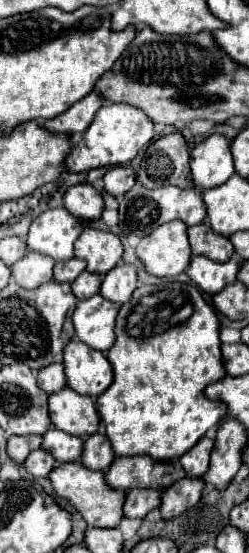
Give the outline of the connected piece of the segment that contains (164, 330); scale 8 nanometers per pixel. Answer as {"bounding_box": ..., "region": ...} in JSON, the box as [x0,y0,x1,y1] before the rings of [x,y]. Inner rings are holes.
{"bounding_box":[96,281,228,461],"region":[[[166,281],[164,285],[142,285],[134,291],[130,301],[120,307],[116,343],[106,355],[114,367],[114,381],[96,397],[96,409],[118,457],[150,455],[156,461],[174,461],[192,449],[208,429],[220,423],[228,413],[226,403],[204,397],[206,385],[216,383],[226,375],[220,347],[218,313],[206,303],[194,283]]]}

